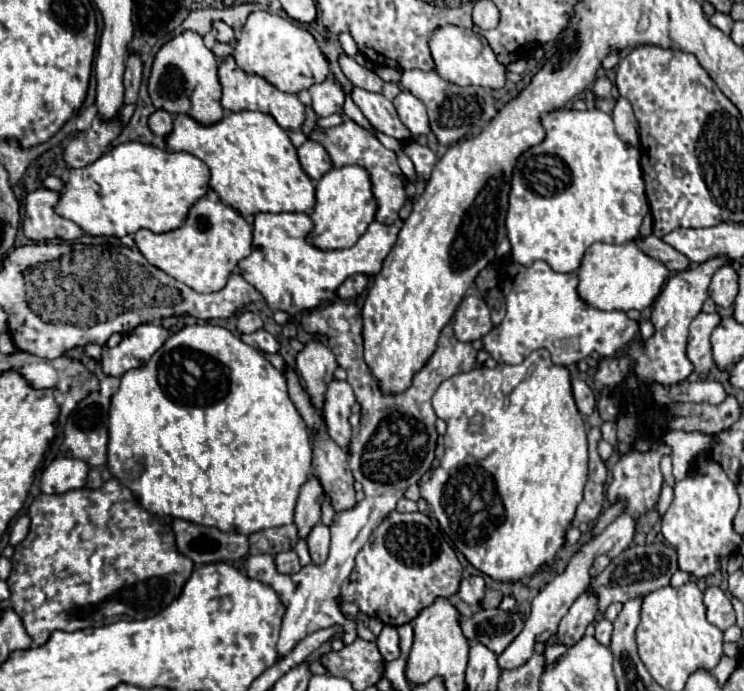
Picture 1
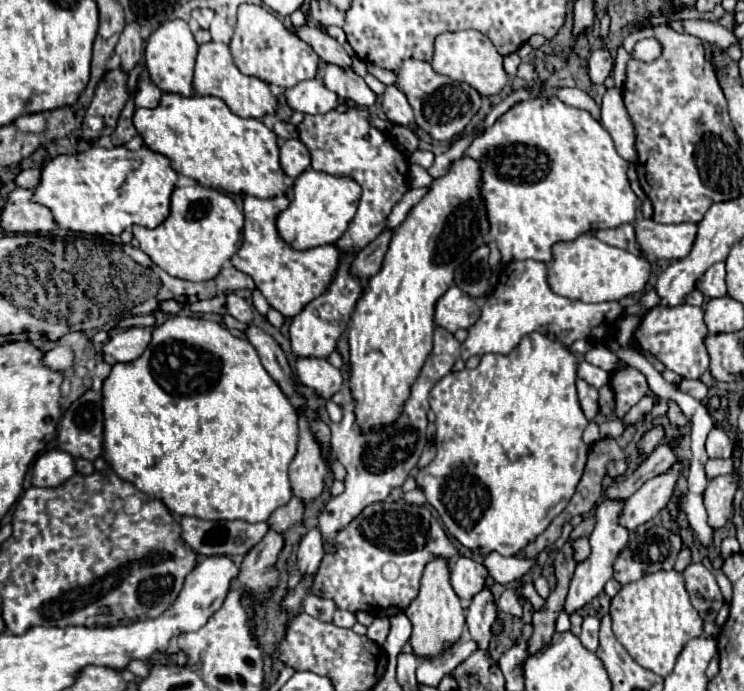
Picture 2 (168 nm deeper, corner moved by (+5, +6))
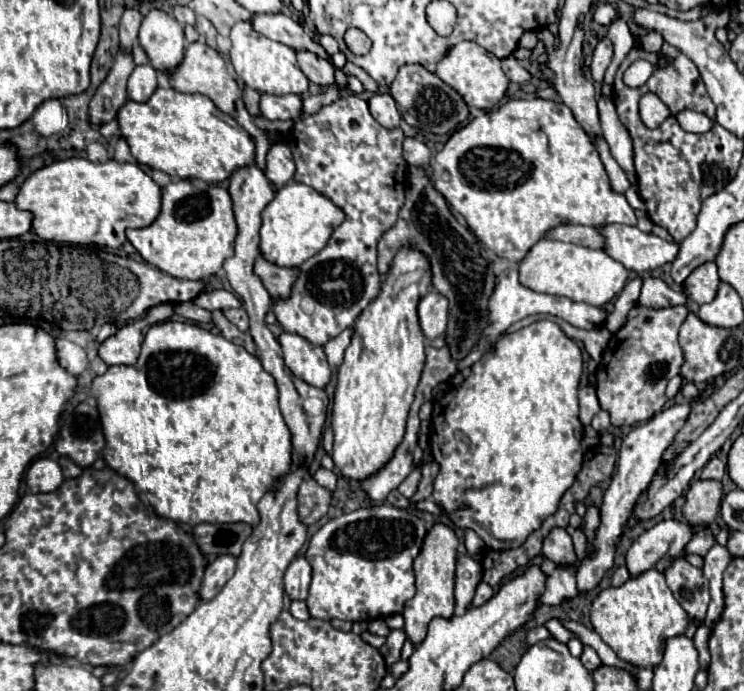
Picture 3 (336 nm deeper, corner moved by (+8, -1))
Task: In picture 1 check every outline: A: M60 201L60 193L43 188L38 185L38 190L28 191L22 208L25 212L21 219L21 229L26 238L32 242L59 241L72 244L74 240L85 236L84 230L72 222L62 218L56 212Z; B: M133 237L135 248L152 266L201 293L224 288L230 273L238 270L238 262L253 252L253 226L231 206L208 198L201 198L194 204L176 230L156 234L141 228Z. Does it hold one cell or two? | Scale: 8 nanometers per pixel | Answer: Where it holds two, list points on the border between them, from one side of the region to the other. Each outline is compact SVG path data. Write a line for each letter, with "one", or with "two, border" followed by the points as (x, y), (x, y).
A: one
B: one

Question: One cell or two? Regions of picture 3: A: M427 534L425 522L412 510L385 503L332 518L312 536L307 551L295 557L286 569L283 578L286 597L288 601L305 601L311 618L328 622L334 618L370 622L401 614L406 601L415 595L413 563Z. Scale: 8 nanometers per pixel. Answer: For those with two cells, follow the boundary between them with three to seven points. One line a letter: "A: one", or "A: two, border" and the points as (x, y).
A: two, border (304, 553), (305, 559), (311, 568), (311, 578), (305, 600)

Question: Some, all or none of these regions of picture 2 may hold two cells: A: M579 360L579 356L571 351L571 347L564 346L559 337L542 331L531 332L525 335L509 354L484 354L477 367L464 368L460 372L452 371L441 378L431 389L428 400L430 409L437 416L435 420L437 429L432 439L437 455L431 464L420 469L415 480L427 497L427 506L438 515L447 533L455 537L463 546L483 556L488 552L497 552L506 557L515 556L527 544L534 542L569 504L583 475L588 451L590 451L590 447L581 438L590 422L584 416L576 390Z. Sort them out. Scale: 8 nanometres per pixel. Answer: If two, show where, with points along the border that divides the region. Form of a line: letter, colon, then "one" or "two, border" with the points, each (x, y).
A: one

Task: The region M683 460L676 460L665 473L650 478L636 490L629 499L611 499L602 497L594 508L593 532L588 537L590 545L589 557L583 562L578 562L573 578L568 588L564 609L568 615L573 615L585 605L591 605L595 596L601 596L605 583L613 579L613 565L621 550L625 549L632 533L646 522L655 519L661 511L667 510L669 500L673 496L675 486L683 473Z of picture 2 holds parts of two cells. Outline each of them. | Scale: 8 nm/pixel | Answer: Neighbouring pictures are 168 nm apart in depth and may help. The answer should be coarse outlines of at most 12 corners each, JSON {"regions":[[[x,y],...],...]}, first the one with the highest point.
{"regions":[[[683,460],[650,478],[621,513],[634,531],[667,510]],[[626,499],[594,508],[589,557],[578,562],[564,609],[573,615],[613,579],[632,532],[621,525]]]}

